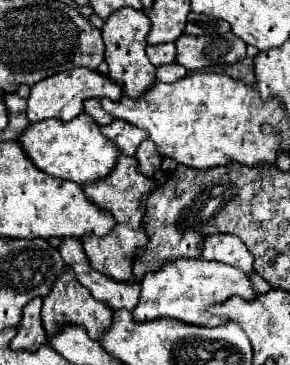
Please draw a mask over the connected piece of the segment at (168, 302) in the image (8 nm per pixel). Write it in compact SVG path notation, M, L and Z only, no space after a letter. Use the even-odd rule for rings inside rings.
M177 259L167 261L161 265L161 269L151 271L141 281L141 297L137 307L131 311L133 319L153 321L159 317L177 319L191 325L207 325L209 313L207 307L215 303L227 301L227 297L239 295L243 299L255 297L255 291L251 289L249 277L241 273L239 269L219 263L219 261L205 261L205 259Z

